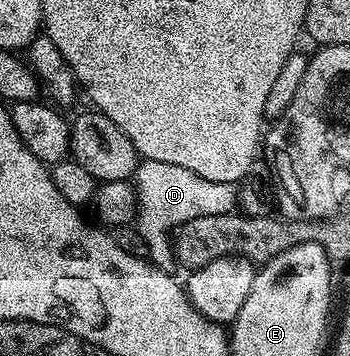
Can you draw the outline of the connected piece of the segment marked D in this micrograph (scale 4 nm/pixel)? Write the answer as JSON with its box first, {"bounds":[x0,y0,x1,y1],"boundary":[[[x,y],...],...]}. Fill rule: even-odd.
{"bounds":[133,159,239,271],"boundary":[[[143,159],[133,176],[135,201],[137,204],[137,230],[145,244],[150,262],[163,271],[176,266],[171,248],[171,237],[175,228],[193,217],[229,215],[236,210],[239,193],[236,184],[225,181],[205,181],[181,165],[169,165],[165,161]],[[151,254],[151,255],[150,255]]]}

